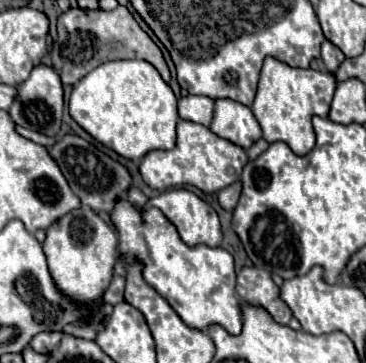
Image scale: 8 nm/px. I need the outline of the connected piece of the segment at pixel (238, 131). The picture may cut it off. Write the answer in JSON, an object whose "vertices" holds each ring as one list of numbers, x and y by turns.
{"vertices":[[233,99,215,101,213,123,209,129,243,149,249,149,257,139,261,139,261,127,251,109]]}

